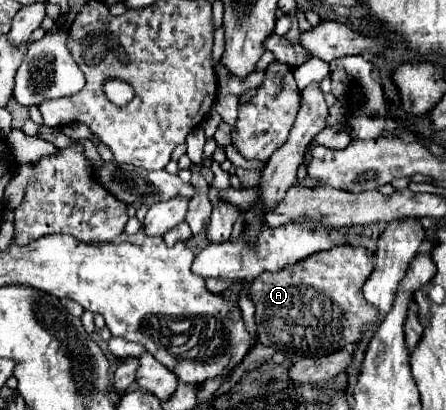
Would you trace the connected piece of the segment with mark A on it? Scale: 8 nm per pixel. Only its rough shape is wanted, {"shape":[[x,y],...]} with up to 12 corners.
{"shape":[[337,245],[247,287],[259,343],[321,357],[377,313],[365,247]]}

